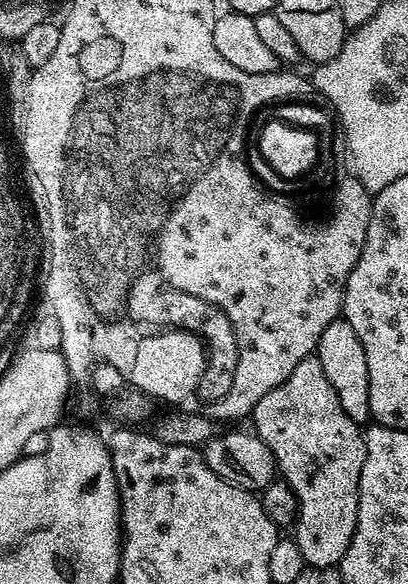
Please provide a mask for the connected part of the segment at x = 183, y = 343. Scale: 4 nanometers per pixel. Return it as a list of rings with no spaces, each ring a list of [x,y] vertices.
[[[180,327],[170,329],[171,336],[163,340],[162,331],[155,330],[144,335],[136,346],[133,359],[133,370],[129,375],[134,387],[151,397],[152,401],[164,400],[167,406],[175,406],[178,400],[183,400],[203,380],[203,371],[207,368],[205,345],[199,341],[198,335],[191,330],[182,330]]]

